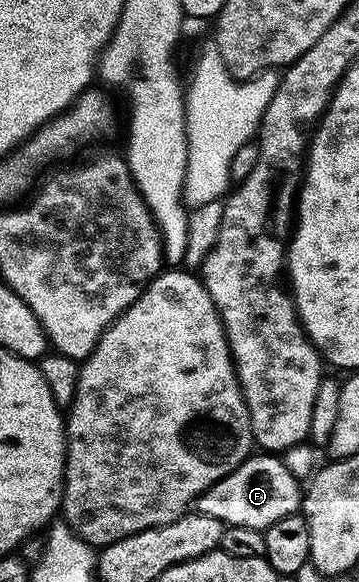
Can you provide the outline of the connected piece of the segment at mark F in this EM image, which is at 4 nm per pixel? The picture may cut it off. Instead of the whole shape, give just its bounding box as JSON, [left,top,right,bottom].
[194,452,301,530]

